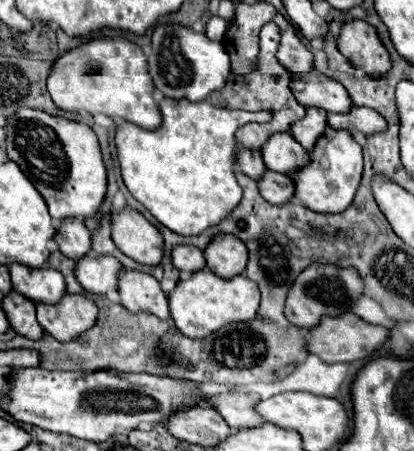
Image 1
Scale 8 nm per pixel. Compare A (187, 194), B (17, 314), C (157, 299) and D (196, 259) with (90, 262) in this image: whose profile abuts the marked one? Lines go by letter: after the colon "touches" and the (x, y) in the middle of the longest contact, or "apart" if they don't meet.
A: apart
B: apart
C: touches (118, 280)
D: apart

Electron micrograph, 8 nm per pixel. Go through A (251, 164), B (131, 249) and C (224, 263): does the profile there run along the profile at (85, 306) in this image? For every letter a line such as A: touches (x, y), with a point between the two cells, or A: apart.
A: apart
B: apart
C: apart

